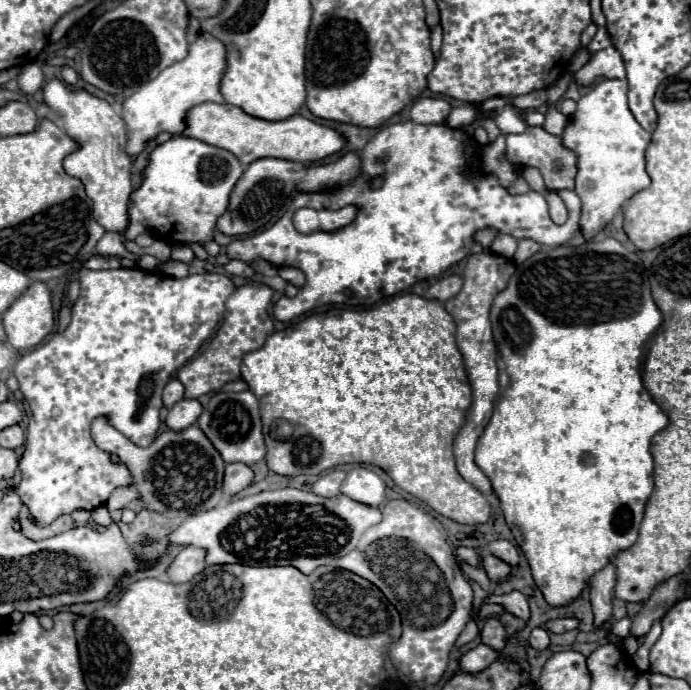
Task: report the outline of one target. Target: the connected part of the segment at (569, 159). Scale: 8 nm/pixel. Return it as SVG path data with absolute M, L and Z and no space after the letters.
M528 126L526 132L522 134L508 134L506 136L506 158L516 168L526 168L526 166L538 168L550 190L564 190L564 188L572 190L574 188L574 176L578 172L578 166L576 166L578 156L562 144L560 136L546 132L542 126Z

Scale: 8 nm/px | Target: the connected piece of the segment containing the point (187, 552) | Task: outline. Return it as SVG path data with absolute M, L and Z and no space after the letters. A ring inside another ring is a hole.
M182 548L166 568L166 576L172 584L182 584L192 580L196 572L202 572L204 568L204 552L200 552L200 548Z

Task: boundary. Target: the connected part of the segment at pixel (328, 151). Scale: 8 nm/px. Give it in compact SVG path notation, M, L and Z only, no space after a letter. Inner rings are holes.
M204 102L188 112L186 122L188 122L188 128L184 132L186 136L196 136L198 140L204 140L206 144L224 148L232 152L242 164L250 164L266 156L306 164L306 162L316 162L326 156L332 156L346 146L346 138L338 130L318 124L314 120L308 120L302 114L294 114L286 120L268 122L268 120L250 116L242 108L232 104Z

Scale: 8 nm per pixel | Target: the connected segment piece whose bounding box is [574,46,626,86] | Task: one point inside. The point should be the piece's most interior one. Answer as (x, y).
(607, 63)

